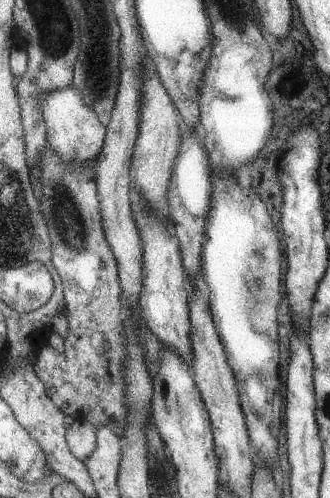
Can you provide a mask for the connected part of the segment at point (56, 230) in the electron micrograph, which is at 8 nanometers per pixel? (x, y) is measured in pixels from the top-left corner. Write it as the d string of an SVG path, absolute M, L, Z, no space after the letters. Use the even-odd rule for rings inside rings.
M47 146L40 153L38 170L40 181L39 211L43 216L50 241L50 260L62 283L64 295L63 314L66 316L68 330L65 336L62 354L55 356L49 347L37 352L34 372L43 384L51 403L63 414L74 420L85 421L97 426L109 428L120 438L124 424L124 381L121 379L124 363L124 345L122 344L122 292L118 284L116 260L109 249L102 228L99 200L94 180L93 162L75 165L62 162L60 157Z

